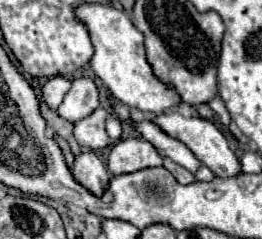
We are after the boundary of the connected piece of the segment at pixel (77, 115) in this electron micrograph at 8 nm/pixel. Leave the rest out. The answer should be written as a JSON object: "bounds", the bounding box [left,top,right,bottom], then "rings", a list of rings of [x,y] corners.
{"bounds":[56,78,100,124],"rings":[[[76,78],[56,112],[66,122],[76,124],[80,118],[86,118],[88,114],[92,114],[98,106],[100,102],[98,102],[96,84],[90,78]]]}

